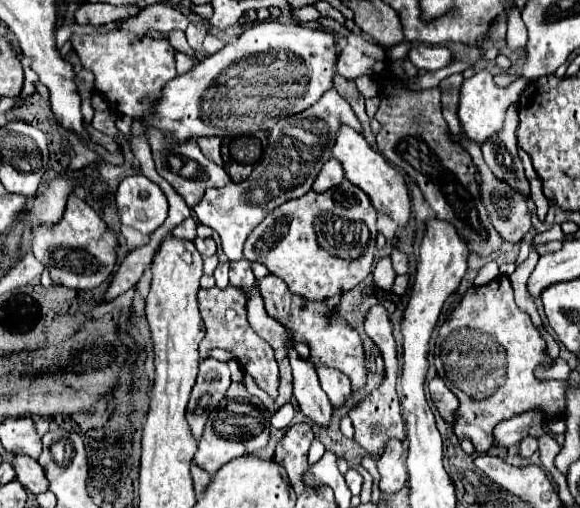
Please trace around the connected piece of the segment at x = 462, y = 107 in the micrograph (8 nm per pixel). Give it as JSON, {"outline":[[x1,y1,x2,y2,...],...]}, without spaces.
{"outline":[[478,71,474,77,464,79,464,83,460,87,460,103,458,103,458,119,462,125,462,133,478,143,484,143,486,139,490,139,494,133,498,133,502,129,504,113,506,113,508,105,520,99,520,93,524,91,526,85,528,85,528,79,520,77,510,87,500,89,494,85,492,75,488,71]]}

